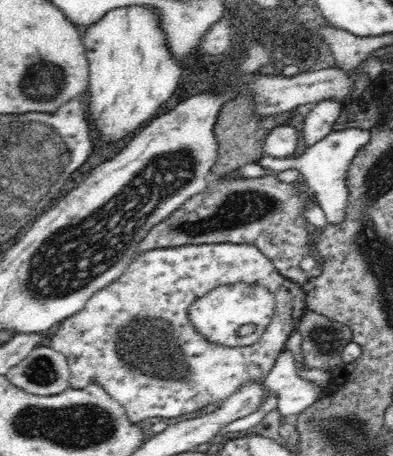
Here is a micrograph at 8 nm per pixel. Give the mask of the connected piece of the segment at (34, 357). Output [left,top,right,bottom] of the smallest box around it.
[5,345,70,396]

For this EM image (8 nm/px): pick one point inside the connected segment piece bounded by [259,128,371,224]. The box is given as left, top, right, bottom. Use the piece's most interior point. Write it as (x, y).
(323, 166)

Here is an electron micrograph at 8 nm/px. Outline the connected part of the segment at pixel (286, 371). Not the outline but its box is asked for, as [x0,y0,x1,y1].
[263,351,324,420]

